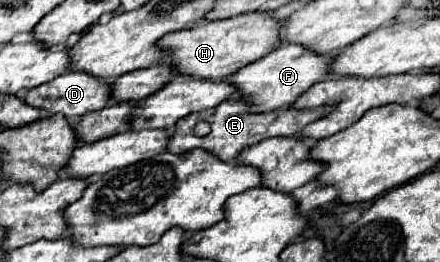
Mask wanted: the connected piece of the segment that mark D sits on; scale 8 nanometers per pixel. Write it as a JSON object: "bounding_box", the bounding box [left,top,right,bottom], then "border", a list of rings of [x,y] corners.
{"bounding_box":[24,71,112,117],"border":[[[68,71],[56,79],[40,85],[40,87],[30,89],[24,95],[24,101],[28,105],[40,107],[40,109],[46,109],[52,113],[62,113],[64,117],[80,117],[80,115],[86,115],[92,111],[100,111],[110,103],[110,99],[112,99],[112,93],[110,93],[108,79],[98,79],[98,77],[92,77],[90,73],[84,73],[84,71]]]}

